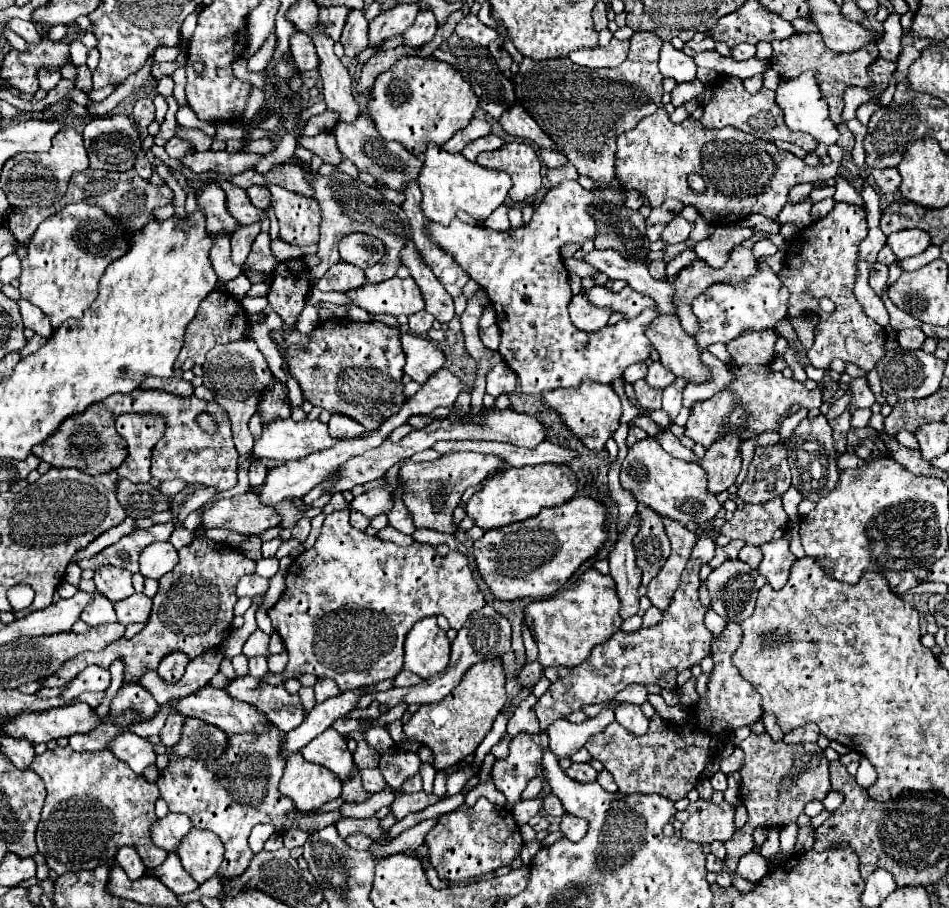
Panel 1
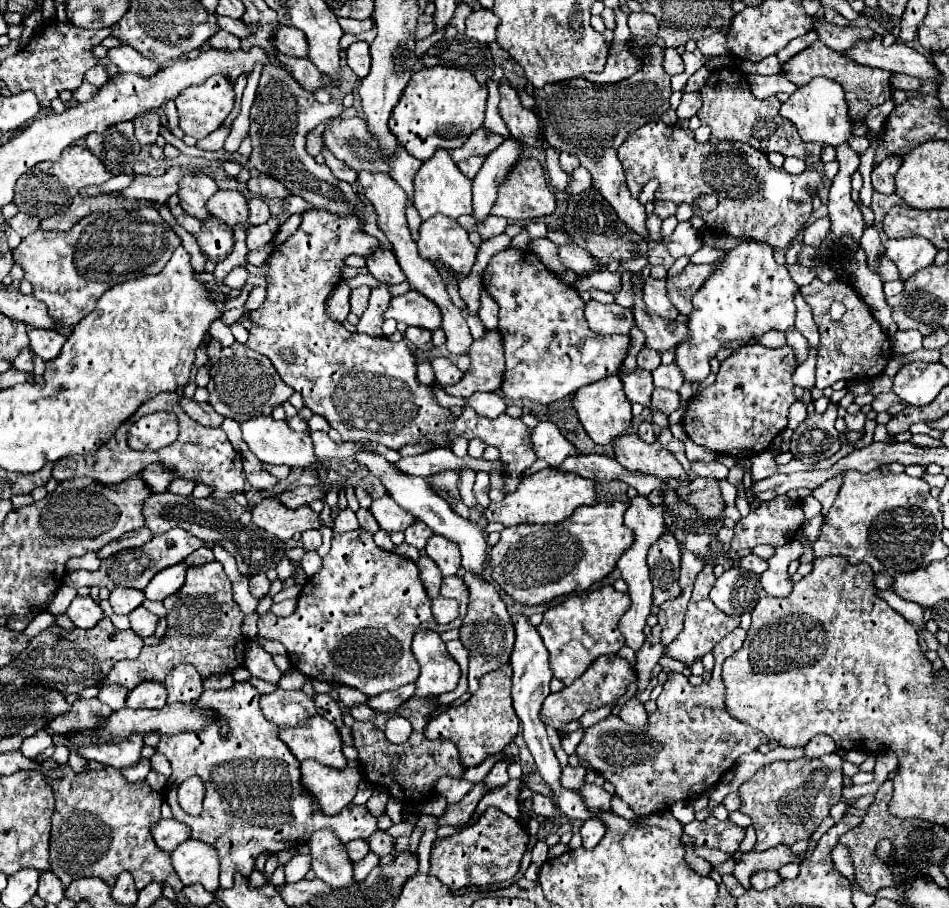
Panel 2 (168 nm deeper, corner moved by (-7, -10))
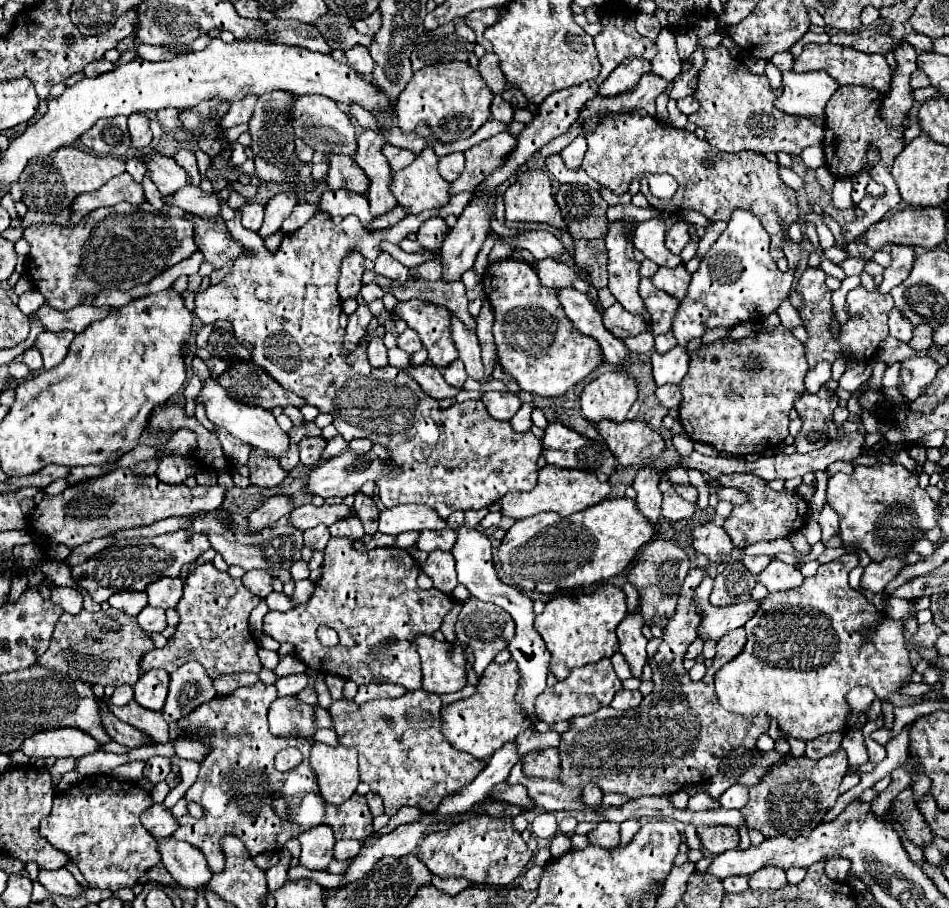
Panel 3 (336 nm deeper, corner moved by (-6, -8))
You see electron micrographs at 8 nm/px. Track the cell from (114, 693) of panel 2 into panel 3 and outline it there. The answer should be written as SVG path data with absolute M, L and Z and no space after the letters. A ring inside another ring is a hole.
M120 685L120 687L114 689L114 693L112 693L112 697L110 697L110 703L112 703L112 705L126 705L126 703L130 703L132 699L134 699L132 687L130 687L130 685Z

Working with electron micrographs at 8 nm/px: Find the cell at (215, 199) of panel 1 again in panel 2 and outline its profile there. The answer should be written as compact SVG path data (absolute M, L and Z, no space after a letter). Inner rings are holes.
M185 175L177 191L179 205L185 213L197 219L207 219L209 211L205 211L205 203L217 189L217 183L207 175Z

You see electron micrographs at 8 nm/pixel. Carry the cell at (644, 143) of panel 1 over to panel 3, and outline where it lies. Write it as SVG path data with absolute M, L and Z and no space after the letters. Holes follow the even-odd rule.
M642 109L604 119L586 139L588 151L582 161L582 169L588 177L616 195L624 195L632 179L638 179L642 185L640 191L648 203L666 213L694 209L710 221L728 221L734 209L750 209L764 223L764 229L770 235L770 247L774 249L782 249L786 231L800 219L796 191L780 179L776 163L770 163L764 155L754 151L740 151L734 155L712 149L706 141L696 139L694 133L660 123ZM644 173L670 173L680 185L676 195L672 199L654 197Z

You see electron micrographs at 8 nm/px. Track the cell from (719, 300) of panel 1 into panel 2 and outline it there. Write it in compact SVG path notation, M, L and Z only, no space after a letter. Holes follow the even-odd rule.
M747 239L741 241L739 245L735 245L733 249L729 249L719 261L717 267L713 271L713 275L709 275L709 279L701 285L701 289L693 295L691 303L693 303L693 311L687 317L687 329L689 329L689 337L683 339L677 349L675 349L675 361L681 367L681 371L685 373L685 379L689 381L703 381L709 375L709 359L715 357L715 353L721 349L723 341L735 343L735 341L755 341L757 337L761 337L763 333L775 329L775 331L787 331L793 327L795 321L795 305L793 305L793 297L797 293L797 283L791 279L789 271L785 265L777 265L773 259L773 249L765 243Z

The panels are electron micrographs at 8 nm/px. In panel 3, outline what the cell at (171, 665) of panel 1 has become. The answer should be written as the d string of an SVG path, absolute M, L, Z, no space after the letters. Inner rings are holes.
M188 661L170 675L170 691L162 709L162 717L172 723L212 697L216 697L212 679L204 673L200 663Z

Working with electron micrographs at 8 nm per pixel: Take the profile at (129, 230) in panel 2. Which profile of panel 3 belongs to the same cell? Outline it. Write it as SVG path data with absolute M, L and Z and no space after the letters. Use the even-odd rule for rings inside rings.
M148 201L140 205L118 203L114 207L104 207L88 213L80 225L74 227L60 227L60 225L32 225L24 229L24 239L30 243L28 265L30 275L34 279L36 289L44 295L46 303L58 311L74 309L76 305L90 305L96 299L100 289L132 289L136 285L148 283L158 273L166 271L168 267L180 263L182 259L190 257L198 247L194 245L194 225L184 217L170 217L164 211L156 211L154 205Z

